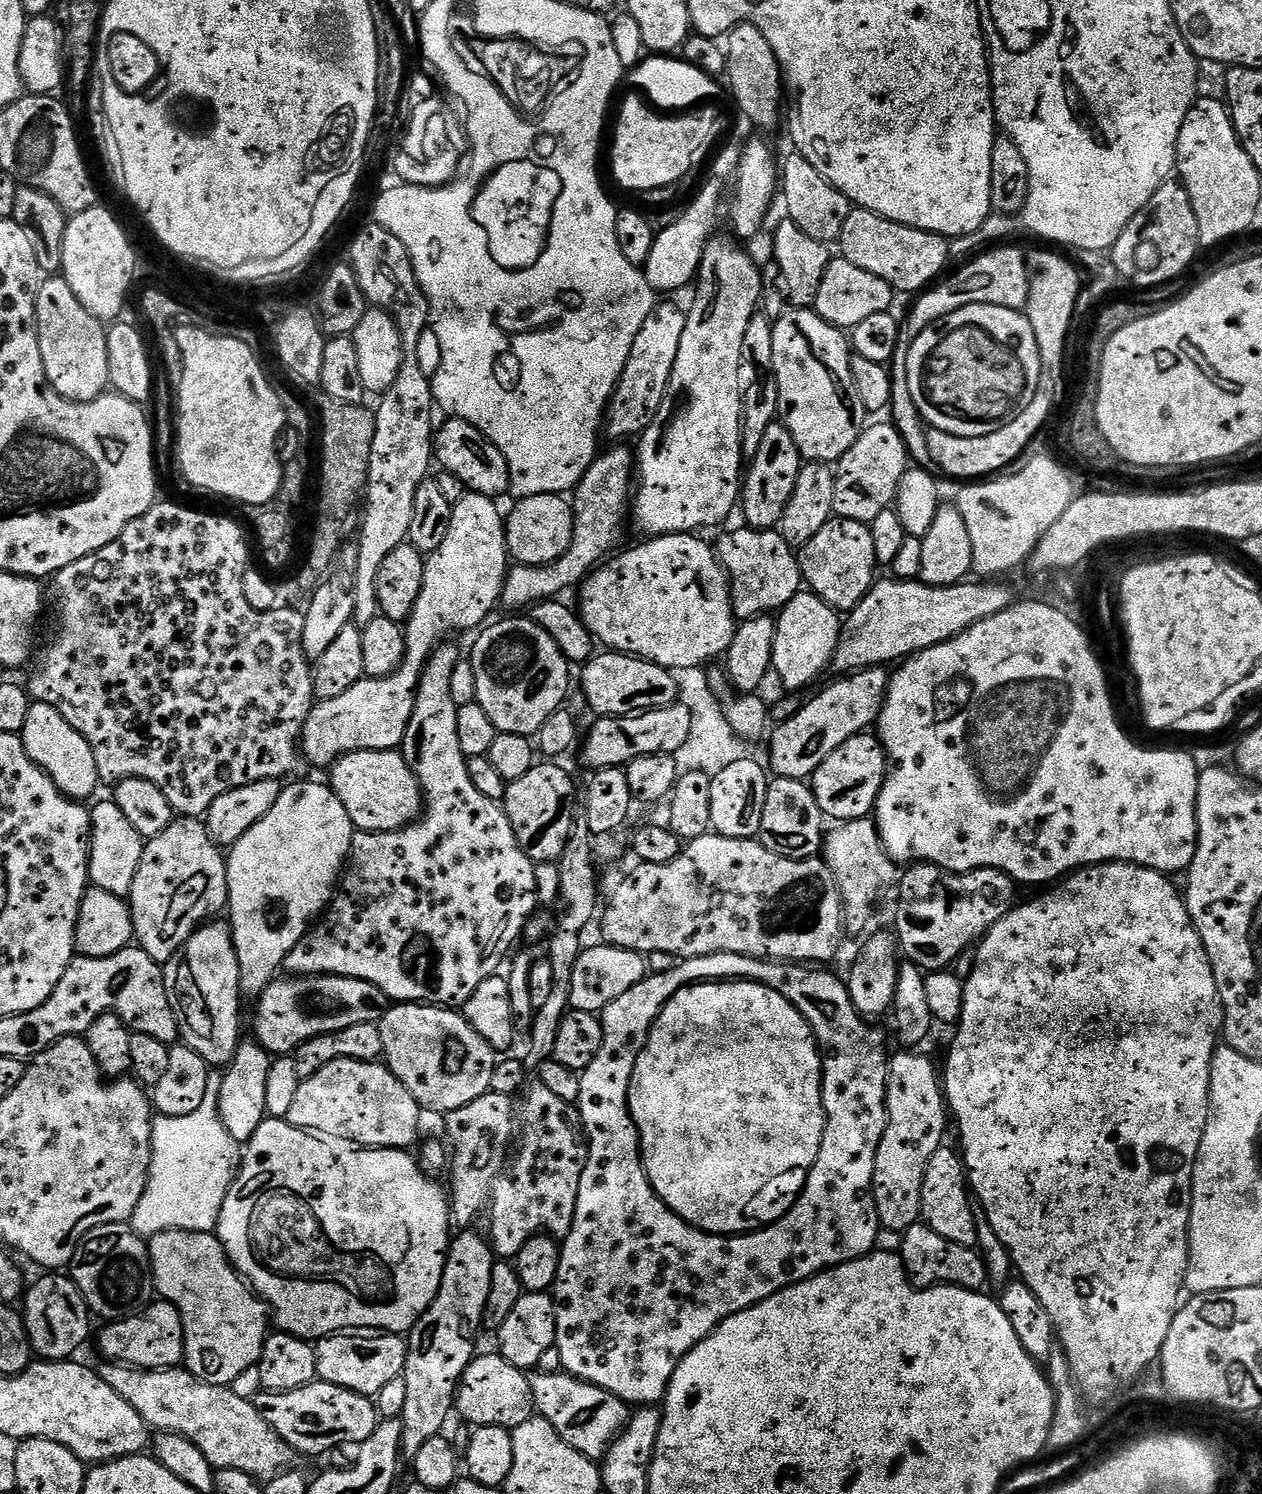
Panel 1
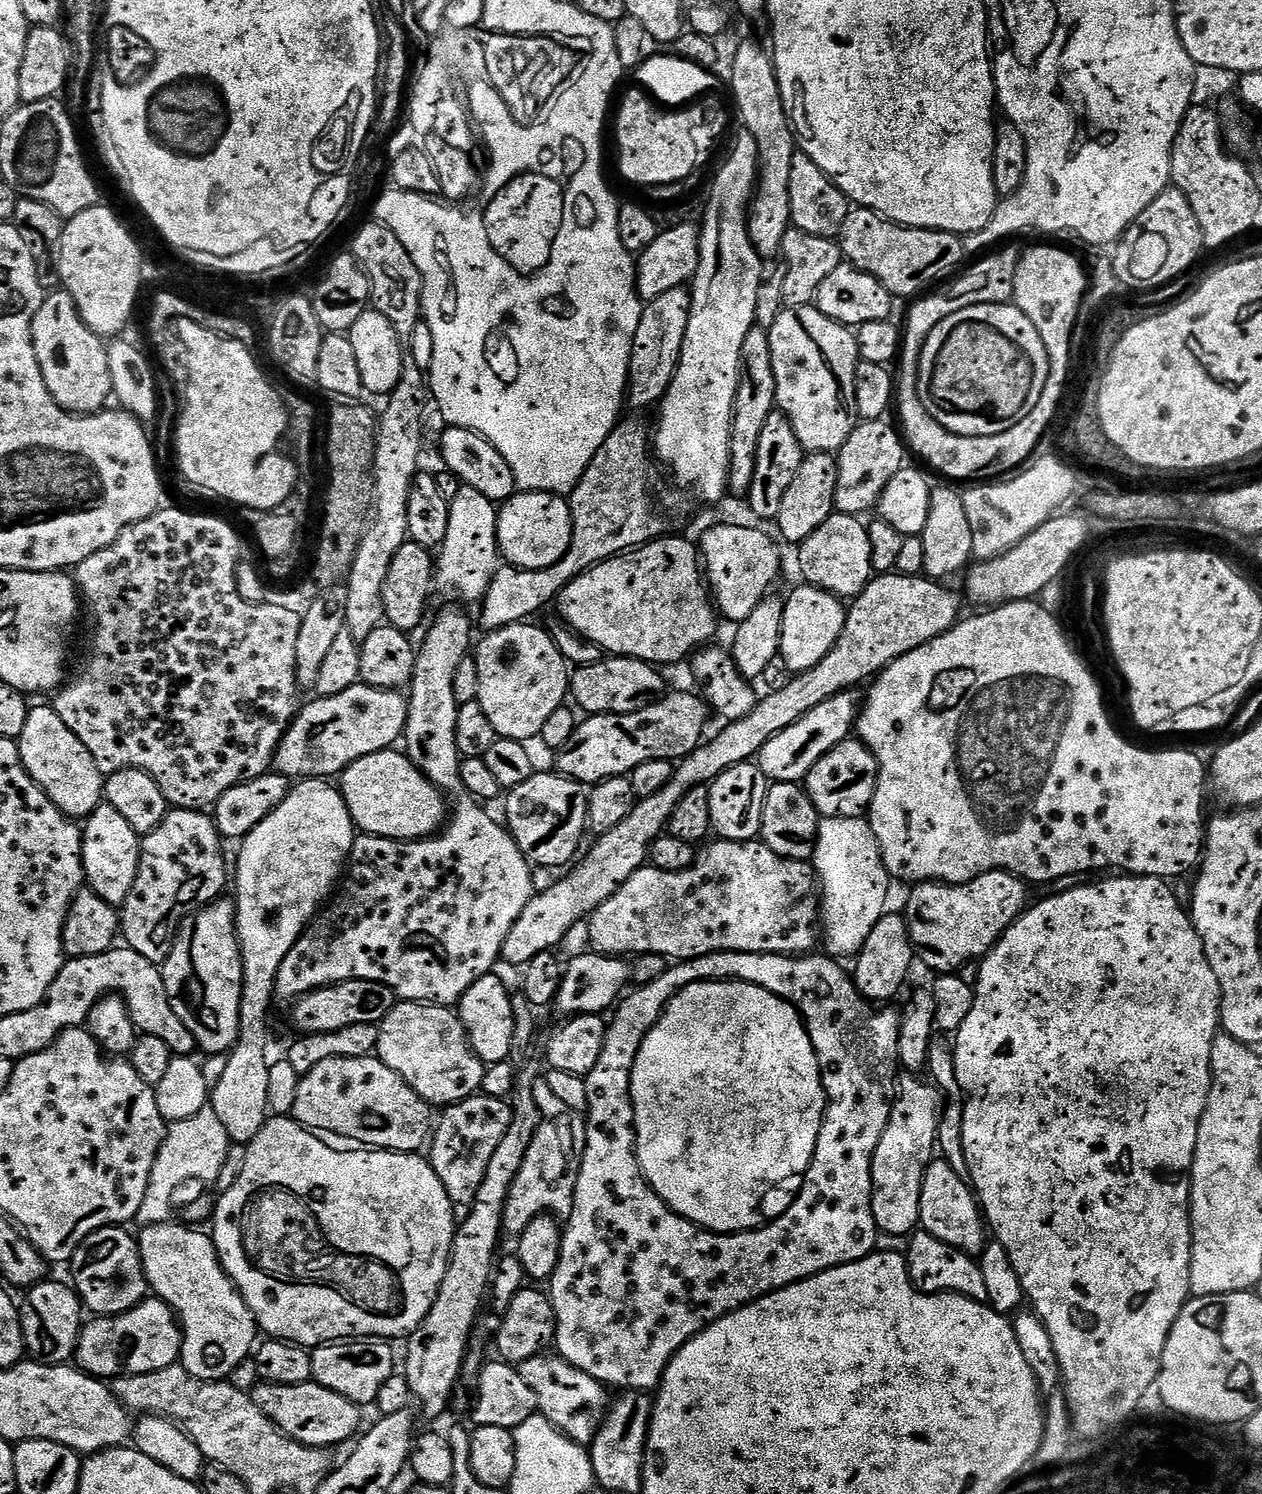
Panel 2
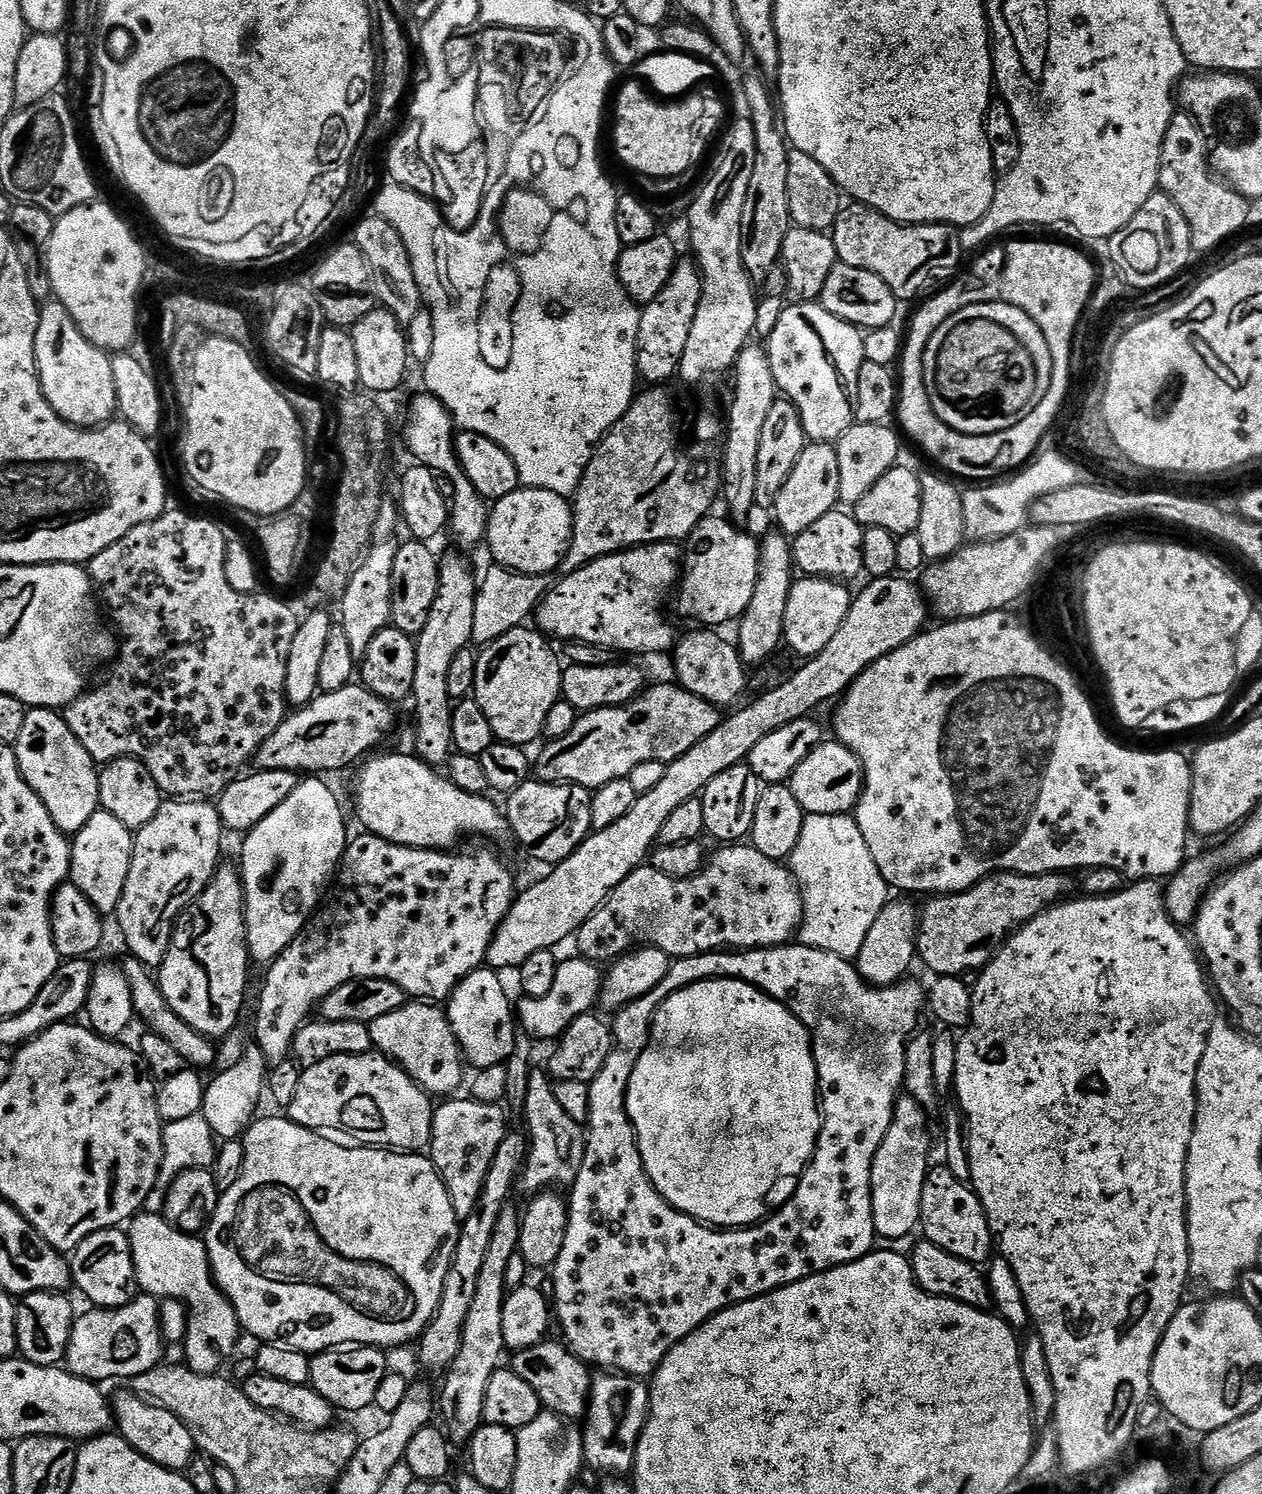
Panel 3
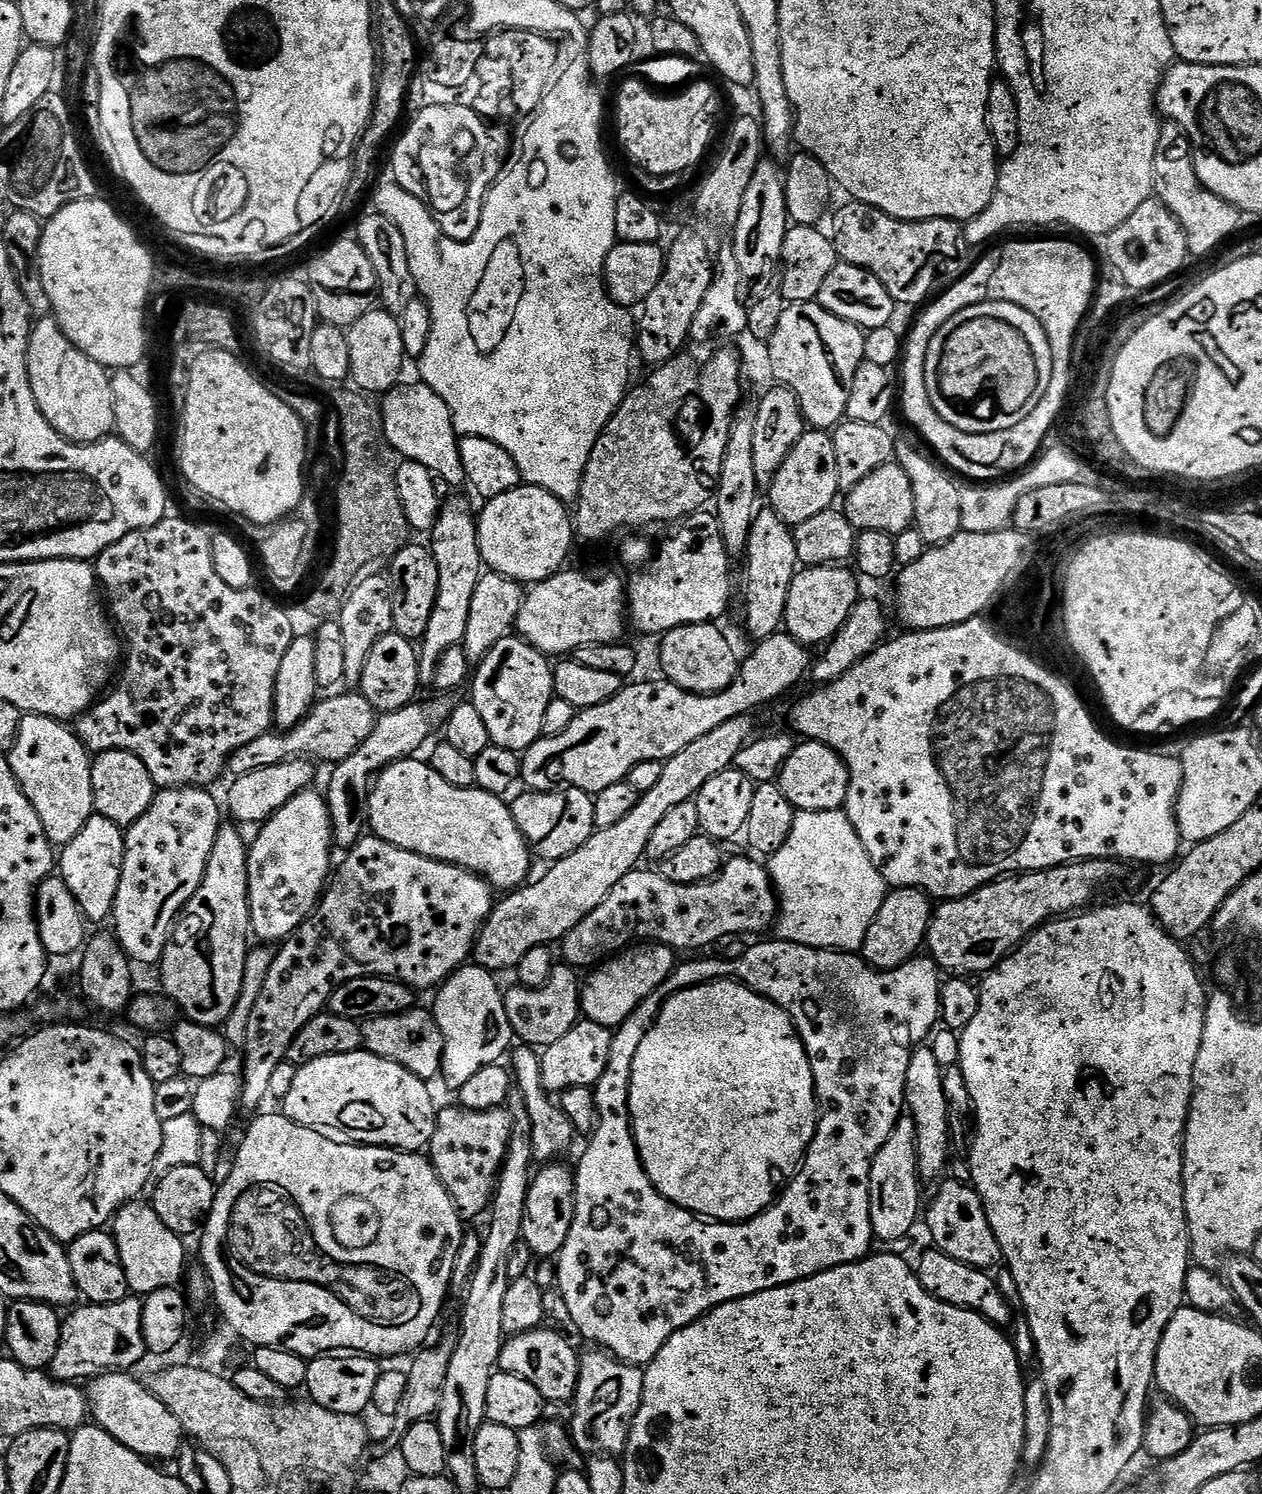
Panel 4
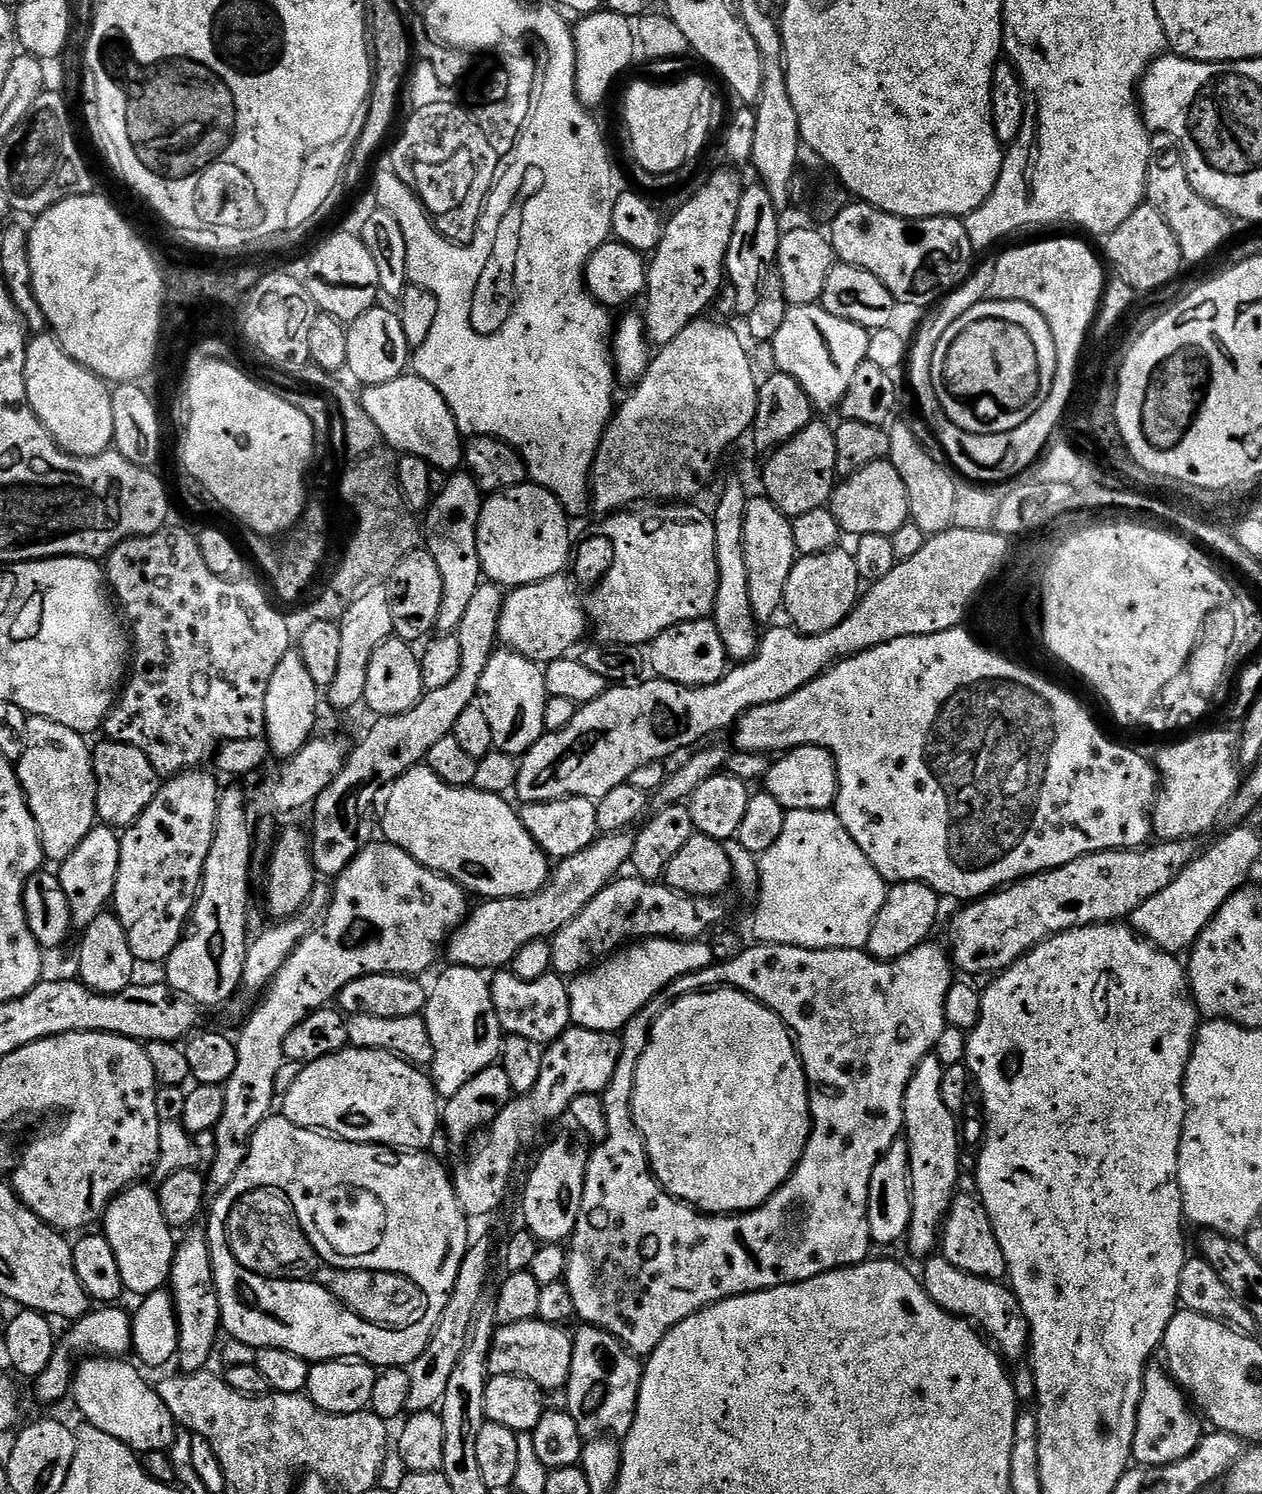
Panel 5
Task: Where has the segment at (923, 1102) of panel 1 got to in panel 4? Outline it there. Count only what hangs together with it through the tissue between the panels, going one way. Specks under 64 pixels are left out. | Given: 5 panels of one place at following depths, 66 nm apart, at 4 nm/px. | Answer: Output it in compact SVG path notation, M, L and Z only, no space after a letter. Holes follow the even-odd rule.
M904 1114L894 1126L890 1138L886 1138L882 1150L878 1150L870 1170L870 1222L876 1240L893 1240L913 1235L912 1227L916 1219L922 1216L920 1187L922 1181L916 1149L916 1123L912 1121L911 1115Z

